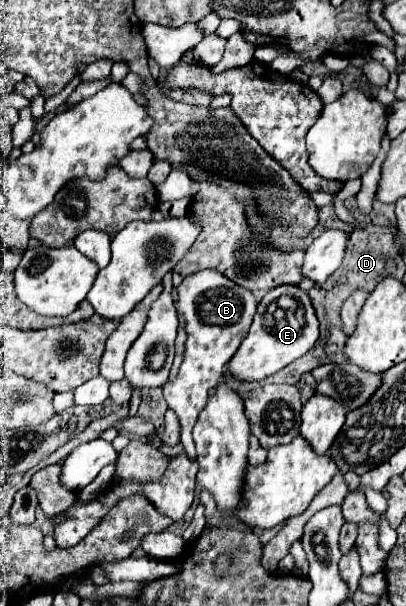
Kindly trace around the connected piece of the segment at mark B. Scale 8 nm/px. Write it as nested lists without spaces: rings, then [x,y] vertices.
[[[202,270],[198,274],[186,276],[182,284],[178,286],[178,304],[176,308],[186,318],[186,344],[184,344],[184,358],[178,368],[178,374],[174,380],[168,380],[162,386],[166,406],[176,412],[180,424],[182,424],[182,448],[184,454],[194,460],[196,448],[192,442],[192,426],[198,420],[198,414],[206,406],[208,392],[222,380],[224,366],[230,362],[230,358],[236,354],[238,346],[248,334],[248,328],[252,324],[252,318],[256,314],[258,300],[254,294],[234,282],[230,282],[226,276],[214,272],[214,270]]]

